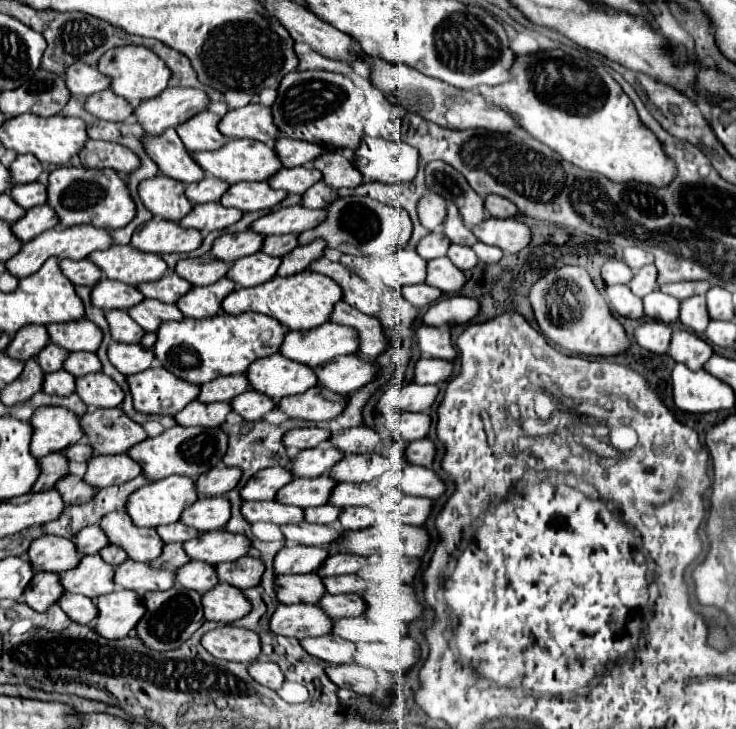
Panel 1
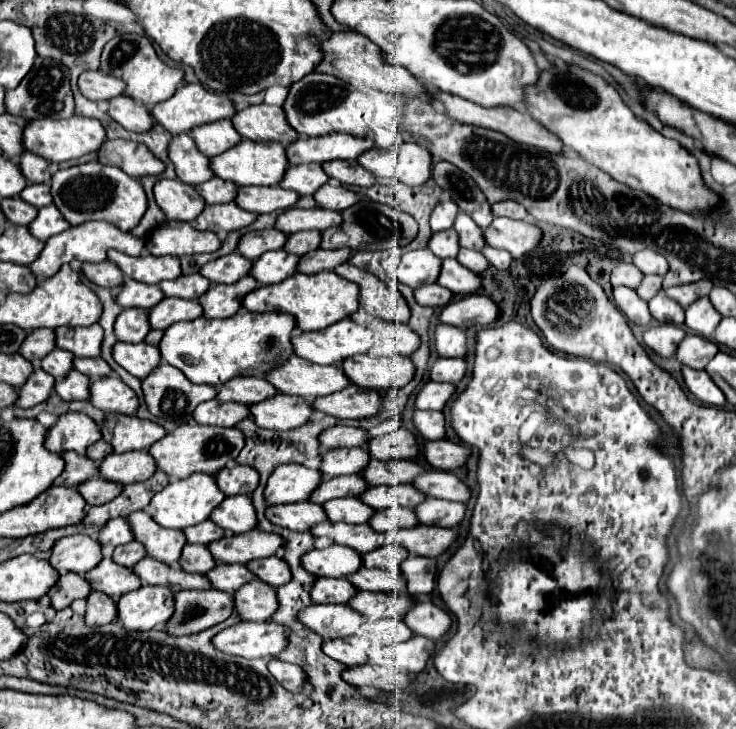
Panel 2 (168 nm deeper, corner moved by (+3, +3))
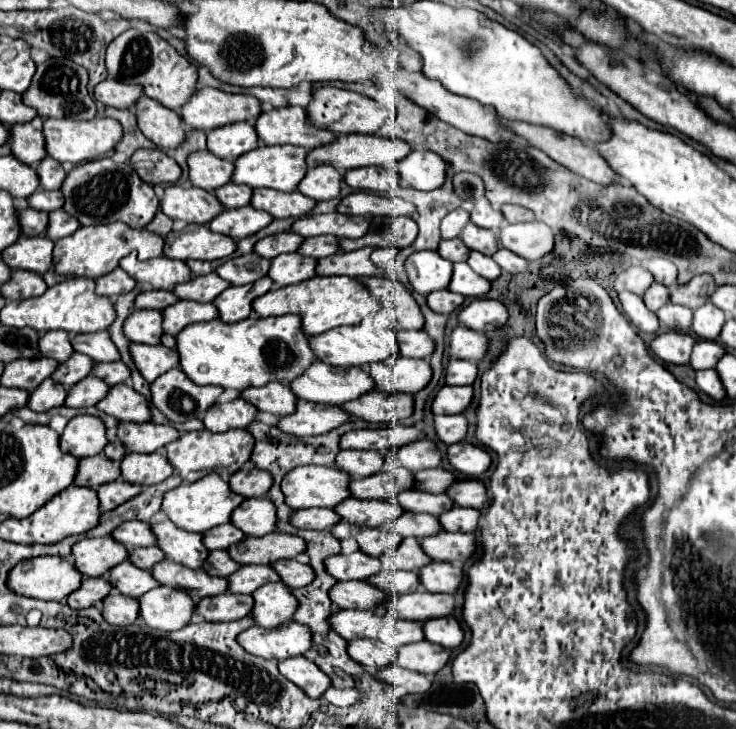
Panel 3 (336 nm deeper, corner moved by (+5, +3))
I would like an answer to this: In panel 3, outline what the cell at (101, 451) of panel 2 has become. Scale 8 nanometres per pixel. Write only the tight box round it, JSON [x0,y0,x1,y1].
[103,440,125,462]

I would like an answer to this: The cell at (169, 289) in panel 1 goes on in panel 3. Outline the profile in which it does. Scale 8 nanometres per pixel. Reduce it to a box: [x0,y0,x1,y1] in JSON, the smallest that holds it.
[173,272,229,302]

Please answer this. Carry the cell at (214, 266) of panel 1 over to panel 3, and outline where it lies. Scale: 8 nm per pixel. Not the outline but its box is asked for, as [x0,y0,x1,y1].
[215,252,269,286]

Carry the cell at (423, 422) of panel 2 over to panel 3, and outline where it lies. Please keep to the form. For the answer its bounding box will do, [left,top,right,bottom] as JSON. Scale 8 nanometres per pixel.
[433,414,467,446]

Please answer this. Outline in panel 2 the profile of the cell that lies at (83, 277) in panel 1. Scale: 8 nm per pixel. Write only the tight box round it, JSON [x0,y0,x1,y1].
[83,262,123,290]

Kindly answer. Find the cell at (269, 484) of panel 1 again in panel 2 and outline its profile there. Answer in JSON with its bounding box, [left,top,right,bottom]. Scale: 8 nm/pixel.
[265,464,323,506]

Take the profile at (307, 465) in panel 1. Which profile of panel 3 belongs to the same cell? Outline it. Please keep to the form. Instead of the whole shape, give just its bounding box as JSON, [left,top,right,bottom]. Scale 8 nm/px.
[335,450,385,478]

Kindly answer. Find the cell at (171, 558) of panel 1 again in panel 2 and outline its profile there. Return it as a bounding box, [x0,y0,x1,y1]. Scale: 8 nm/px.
[179,544,217,574]

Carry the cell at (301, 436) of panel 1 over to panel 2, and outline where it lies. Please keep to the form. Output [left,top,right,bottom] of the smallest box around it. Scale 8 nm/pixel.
[319,426,369,450]

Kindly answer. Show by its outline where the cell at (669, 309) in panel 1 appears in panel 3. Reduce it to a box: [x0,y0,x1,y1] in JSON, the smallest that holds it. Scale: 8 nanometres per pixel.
[657,304,693,332]

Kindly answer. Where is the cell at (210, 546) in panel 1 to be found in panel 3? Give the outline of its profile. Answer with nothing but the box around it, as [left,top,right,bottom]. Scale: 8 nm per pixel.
[227,532,305,564]

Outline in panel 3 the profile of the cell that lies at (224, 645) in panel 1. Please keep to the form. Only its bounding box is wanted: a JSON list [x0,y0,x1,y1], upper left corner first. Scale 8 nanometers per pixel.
[237,620,311,660]

